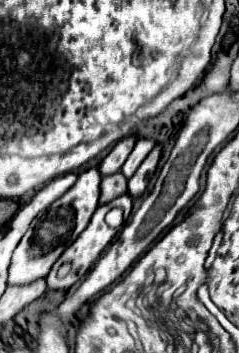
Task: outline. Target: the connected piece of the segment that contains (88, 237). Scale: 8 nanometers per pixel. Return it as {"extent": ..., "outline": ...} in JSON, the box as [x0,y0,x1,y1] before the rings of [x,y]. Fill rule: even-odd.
{"extent":[46,192,132,290],"outline":[[[126,192],[118,198],[114,198],[112,202],[98,206],[98,210],[94,212],[88,228],[68,246],[68,252],[64,252],[64,256],[58,258],[58,262],[52,266],[50,274],[46,276],[46,282],[48,282],[50,290],[68,290],[72,284],[76,284],[90,270],[90,266],[98,260],[102,250],[114,240],[114,236],[118,234],[118,228],[110,228],[104,222],[104,216],[114,206],[124,208],[124,212],[128,216],[128,212],[132,210],[132,196]],[[66,260],[72,262],[72,270],[64,278],[58,278],[58,268]]]}

